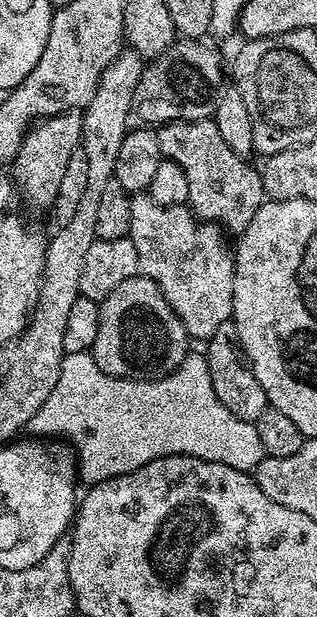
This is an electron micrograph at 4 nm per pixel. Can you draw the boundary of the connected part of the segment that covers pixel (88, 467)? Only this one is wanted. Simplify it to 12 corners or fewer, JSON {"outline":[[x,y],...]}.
{"outline":[[67,353],[29,431],[86,483],[183,453],[253,471],[205,356],[154,381]]}

